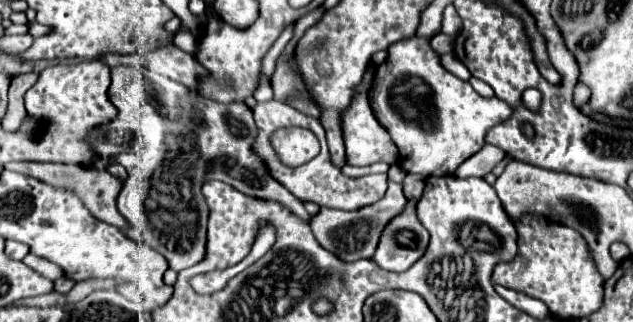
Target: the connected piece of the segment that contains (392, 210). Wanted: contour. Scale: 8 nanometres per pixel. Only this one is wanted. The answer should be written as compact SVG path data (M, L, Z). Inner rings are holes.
M398 163L390 165L388 169L388 191L386 195L374 203L374 205L366 205L358 211L340 211L340 209L330 209L330 207L321 207L317 215L310 219L311 230L318 239L318 243L328 249L330 253L334 253L336 257L344 259L344 261L356 261L356 259L364 259L364 257L372 257L376 243L380 239L382 227L386 227L388 219L394 217L406 203L406 197L402 193L402 187L398 183L402 183L402 179L406 177L406 171L402 171L402 167ZM396 181L396 183L392 183ZM368 227L378 227L376 231L364 231Z

